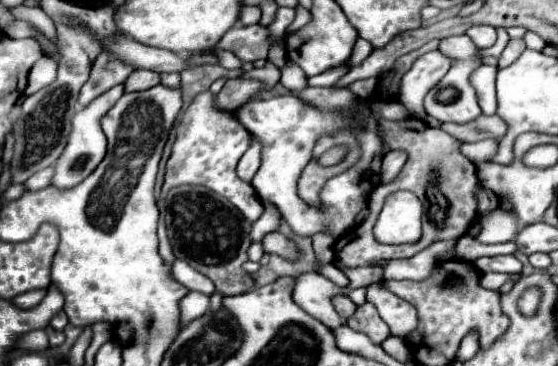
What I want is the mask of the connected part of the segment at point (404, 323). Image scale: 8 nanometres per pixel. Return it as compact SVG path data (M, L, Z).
M370 284L368 286L368 302L376 304L382 320L390 326L390 332L394 336L400 336L400 338L408 338L416 326L418 326L418 314L416 314L416 308L398 298L396 294L388 292L386 288L382 288L382 284Z

